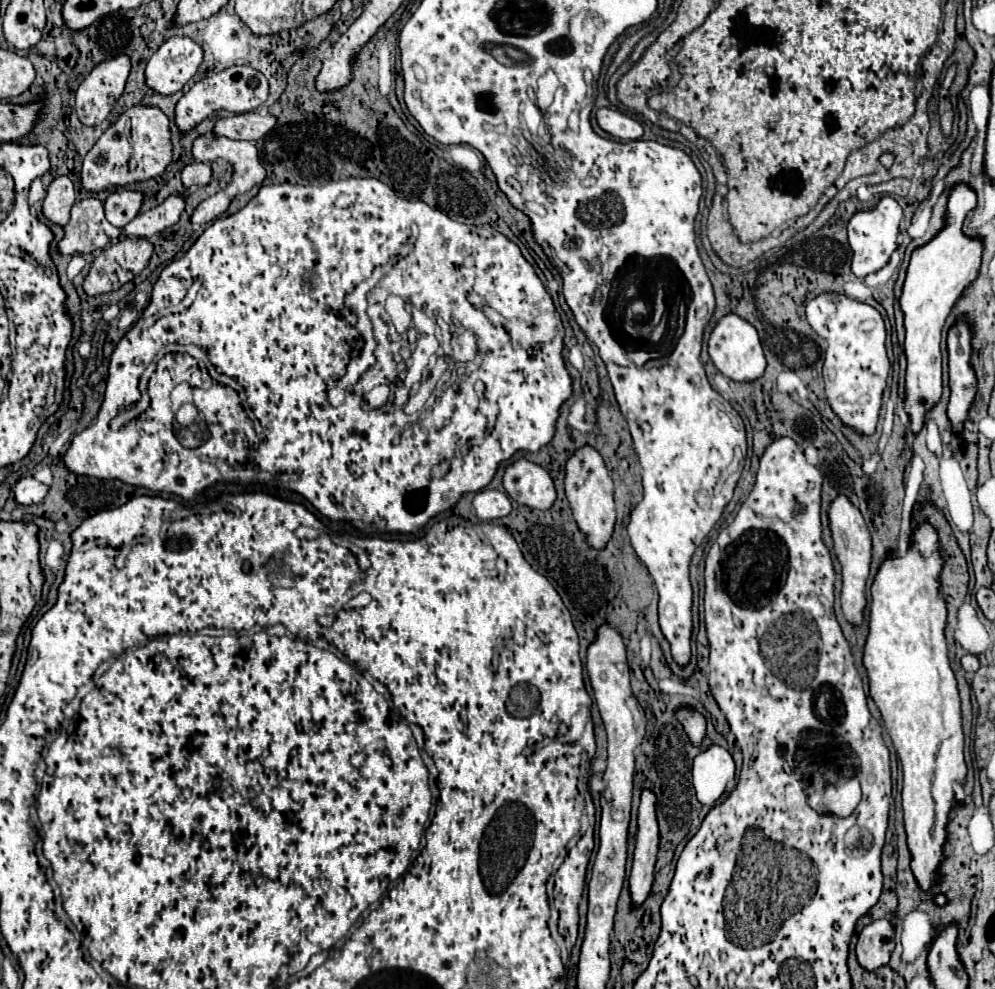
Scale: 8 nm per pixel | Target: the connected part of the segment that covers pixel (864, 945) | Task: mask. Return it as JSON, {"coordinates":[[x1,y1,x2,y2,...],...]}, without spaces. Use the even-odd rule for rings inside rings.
{"coordinates":[[874,920,870,922,858,936,856,956,860,966,866,970,876,970,890,962,894,950,894,928,890,920]]}

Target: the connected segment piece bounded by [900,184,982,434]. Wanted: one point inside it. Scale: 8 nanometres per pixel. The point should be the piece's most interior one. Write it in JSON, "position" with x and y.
{"position":[938,273]}

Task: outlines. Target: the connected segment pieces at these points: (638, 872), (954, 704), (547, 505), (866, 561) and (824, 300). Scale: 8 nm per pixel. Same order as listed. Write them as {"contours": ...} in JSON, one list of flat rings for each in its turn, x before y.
{"contours":[[[644,790,638,810,634,866,630,872,630,892,634,904,642,904,648,898,654,880,654,864,658,852,658,822,654,814,654,802,656,796,650,790]],[[930,524,914,530,904,558,882,562,872,584,870,634,864,646,870,696,882,712,902,764,904,824,912,852,912,872,922,890,940,880,936,868,942,862,954,782,962,784,966,778,960,696,948,664,944,636,946,602,940,596,938,582,942,564,938,534]],[[518,460,506,468,504,488,512,500,534,510,550,510,556,502,550,474,530,460]],[[838,496,832,502,828,516,830,516,834,550,842,564,842,612,852,626,860,626,864,618,864,608,866,608,864,590,866,590,866,580,868,580,870,562,872,562,872,538,860,510,846,496]],[[818,294,806,304,808,324,828,342,824,360,824,386,826,398,848,428,854,428,860,436,872,436,878,424,878,412,882,404,882,392,886,388,890,362,886,356,884,340,886,326,880,312,864,302,848,298,844,294]]]}

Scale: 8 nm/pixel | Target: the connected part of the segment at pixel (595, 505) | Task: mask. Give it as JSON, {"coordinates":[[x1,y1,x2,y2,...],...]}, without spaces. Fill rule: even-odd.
{"coordinates":[[584,446,576,450,576,454,566,464,566,498,570,502,572,516,586,536,586,542,592,550,604,550,608,540,612,538,616,524,616,508,614,508,614,490,612,478,604,466,602,456,592,448]]}

